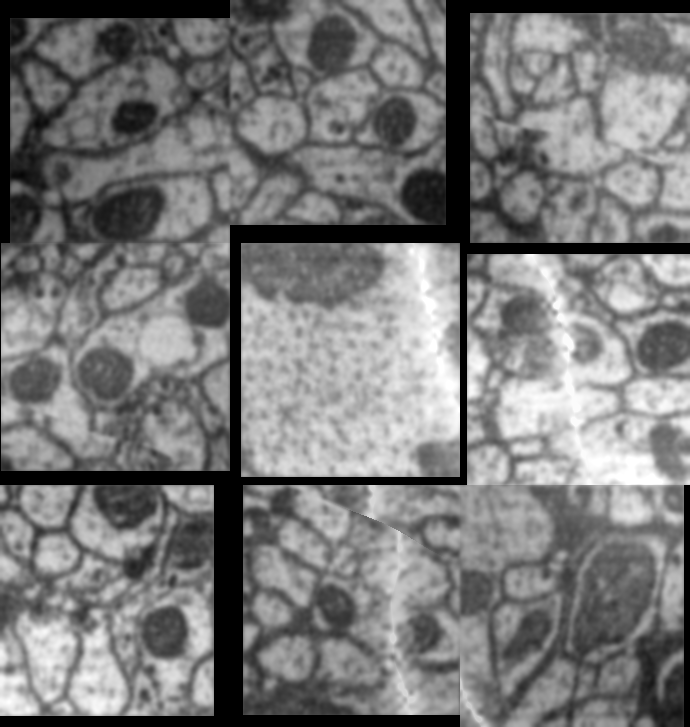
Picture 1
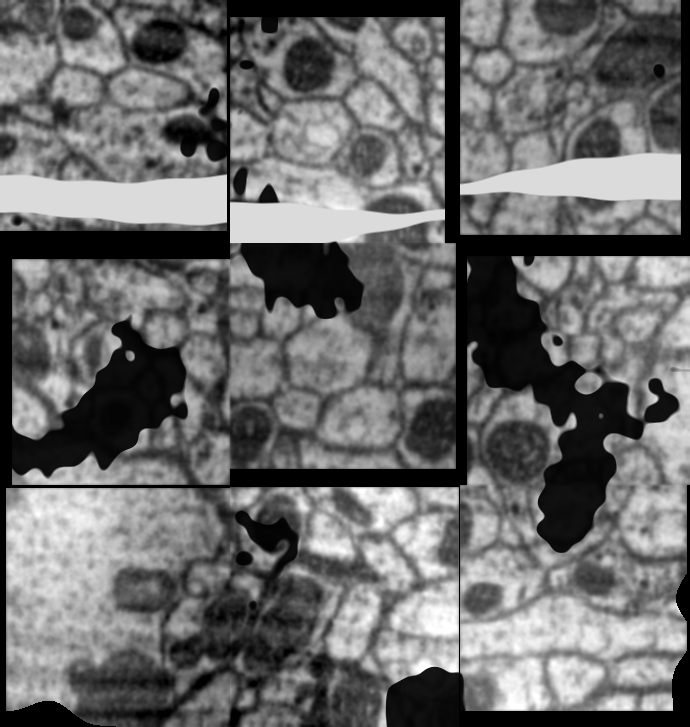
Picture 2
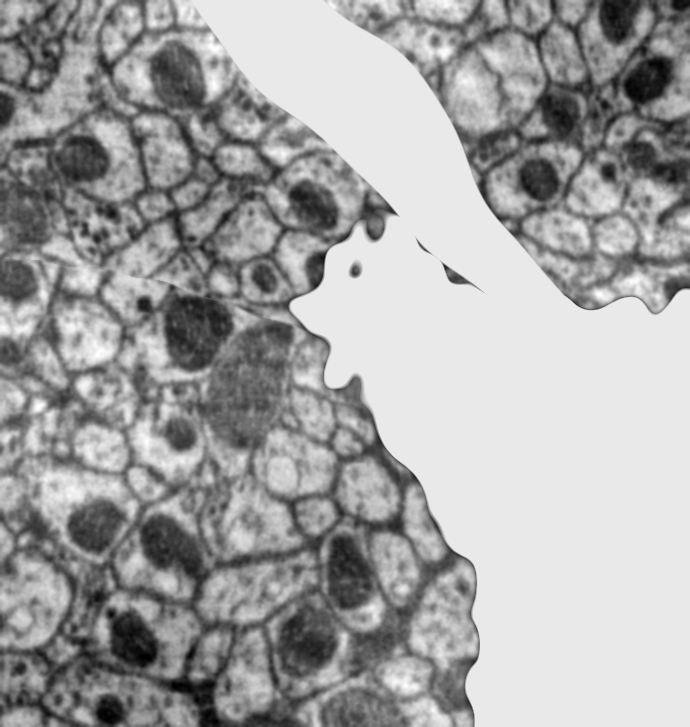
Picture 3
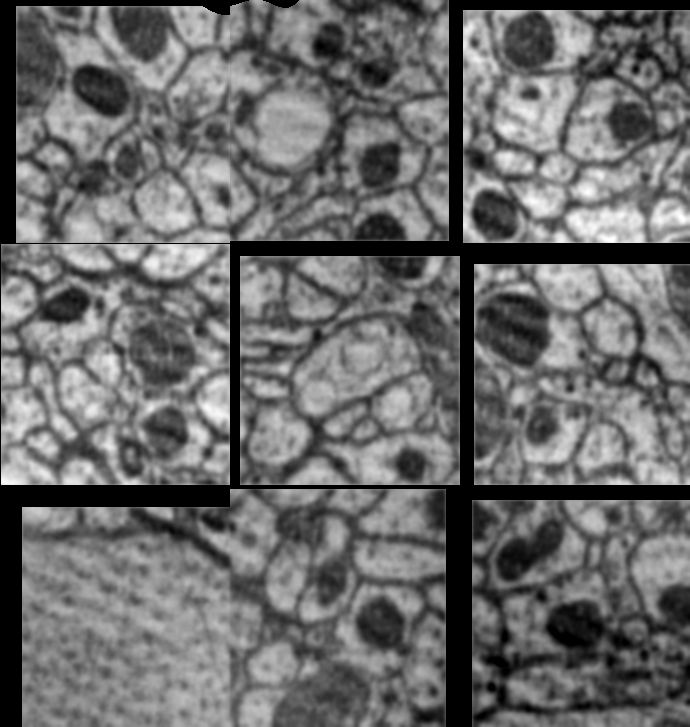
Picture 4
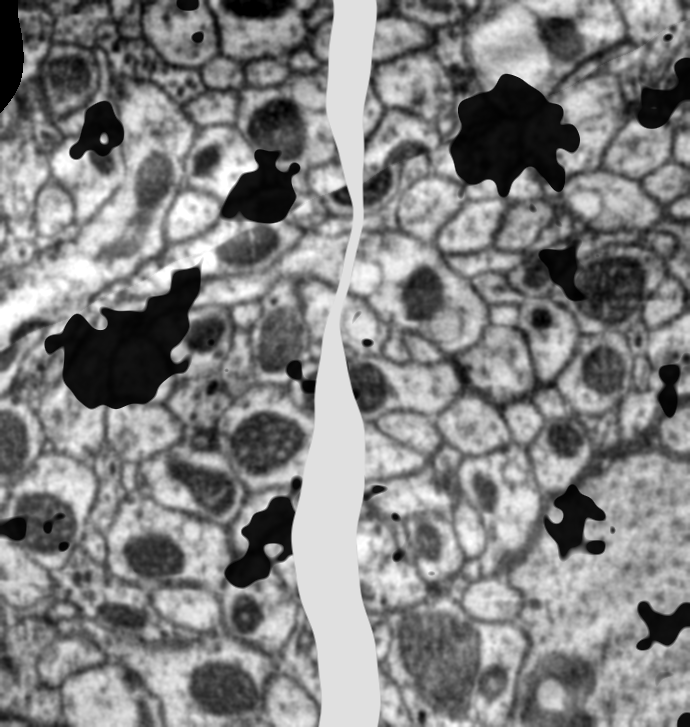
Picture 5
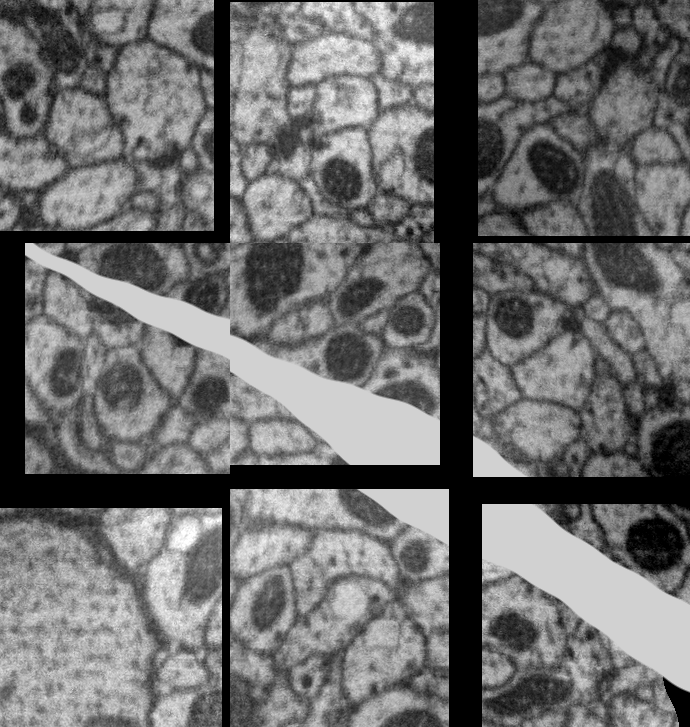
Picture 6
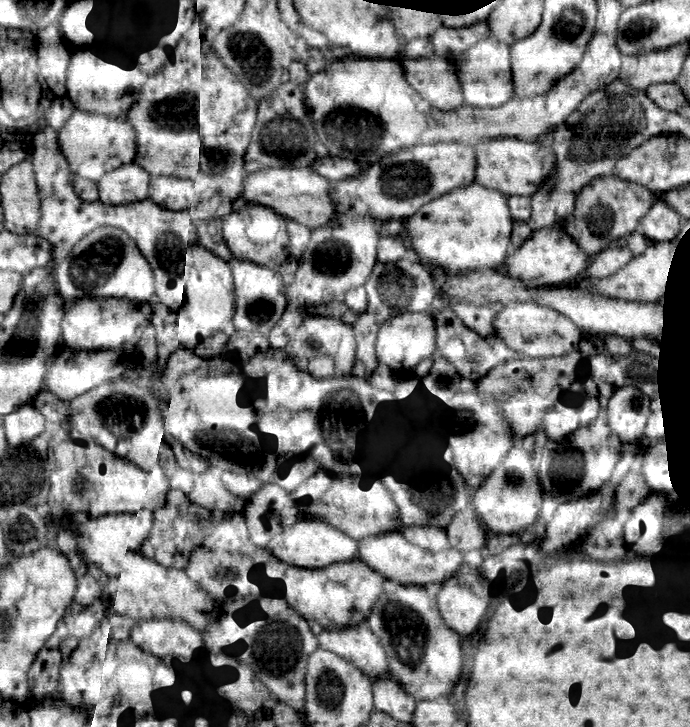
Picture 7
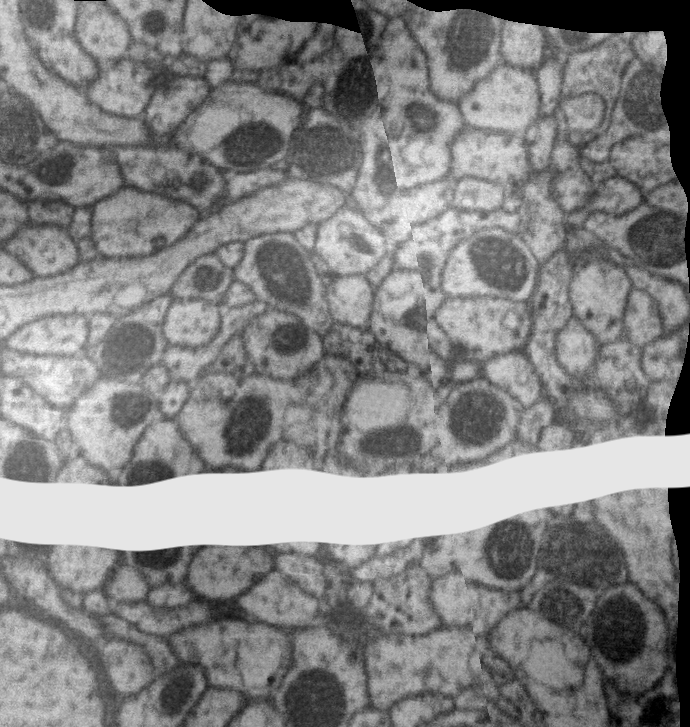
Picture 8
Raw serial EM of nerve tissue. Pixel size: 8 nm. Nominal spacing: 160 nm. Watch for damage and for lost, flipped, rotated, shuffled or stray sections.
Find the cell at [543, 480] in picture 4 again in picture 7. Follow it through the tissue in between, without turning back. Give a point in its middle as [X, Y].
[178, 526]

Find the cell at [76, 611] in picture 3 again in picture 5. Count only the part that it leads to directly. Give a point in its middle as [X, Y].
[107, 468]

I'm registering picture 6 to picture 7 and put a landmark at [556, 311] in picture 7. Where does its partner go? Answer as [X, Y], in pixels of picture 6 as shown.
[48, 187]

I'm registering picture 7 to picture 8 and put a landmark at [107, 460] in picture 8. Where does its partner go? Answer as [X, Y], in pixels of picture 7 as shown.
[489, 467]

